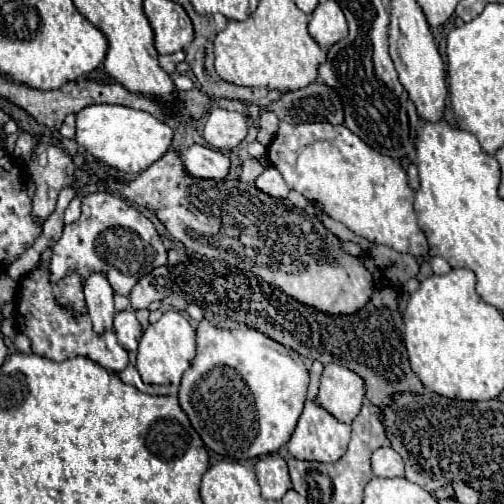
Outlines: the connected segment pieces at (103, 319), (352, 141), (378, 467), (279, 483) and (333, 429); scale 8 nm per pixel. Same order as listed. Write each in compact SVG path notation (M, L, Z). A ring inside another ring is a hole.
M91 275L85 283L85 301L87 301L87 311L93 323L93 331L97 335L103 335L115 317L115 307L113 307L113 289L107 281L105 275ZM105 311L113 311L105 313Z
M279 121L267 155L291 189L299 191L309 201L323 203L325 213L347 225L353 233L399 253L411 253L415 257L427 255L429 245L425 233L417 225L417 215L413 211L415 191L407 183L405 169L391 157L373 151L345 125L291 125Z
M381 447L371 455L371 469L377 477L403 477L405 465L401 455L397 455L391 447Z
M263 455L255 463L255 473L265 499L281 501L281 497L291 489L287 463L279 455Z
M307 399L305 401L305 409L299 417L299 423L291 435L291 439L287 441L287 451L295 457L295 459L305 459L305 461L319 461L319 463L327 463L327 461L337 461L345 455L347 445L349 445L349 433L351 427L337 421L331 413L327 413L323 407L319 407L315 401Z

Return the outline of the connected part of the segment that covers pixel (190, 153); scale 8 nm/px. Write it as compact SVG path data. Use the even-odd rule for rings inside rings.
M191 145L181 157L185 169L201 179L225 179L231 169L231 159L225 153L203 145Z

